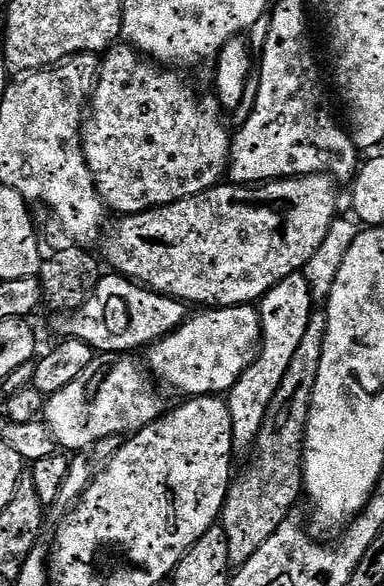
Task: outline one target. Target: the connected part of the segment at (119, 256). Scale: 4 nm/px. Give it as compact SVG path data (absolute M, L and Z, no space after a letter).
M303 174L299 178L276 178L274 182L260 182L258 184L220 184L212 190L201 192L192 198L186 198L180 202L174 202L168 206L157 206L154 210L145 210L141 214L129 214L118 219L119 227L115 235L107 242L107 262L114 273L131 279L136 284L142 284L156 294L166 294L169 298L177 298L184 303L200 302L203 308L218 308L221 306L246 306L258 303L269 288L273 288L275 282L279 282L285 276L300 273L306 267L307 262L321 246L321 240L325 238L325 232L329 232L332 222L337 217L335 211L335 186L326 174Z

